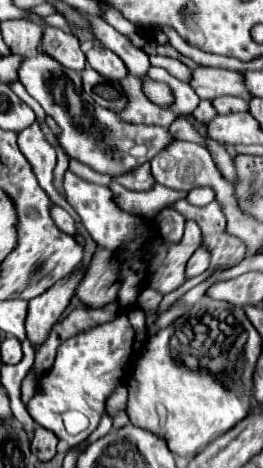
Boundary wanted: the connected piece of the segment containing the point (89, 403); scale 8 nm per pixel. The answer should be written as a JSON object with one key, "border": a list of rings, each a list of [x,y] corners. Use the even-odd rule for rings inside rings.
{"border":[[[130,308],[120,314],[114,322],[106,322],[102,326],[94,326],[94,330],[84,330],[84,334],[76,334],[58,346],[58,356],[52,368],[40,380],[36,394],[28,402],[28,412],[36,424],[54,432],[60,440],[66,440],[68,446],[76,446],[84,442],[98,426],[100,416],[104,412],[106,398],[114,392],[116,384],[126,376],[132,360],[140,354],[142,346],[148,340],[146,314],[138,308]],[[66,410],[78,410],[90,418],[88,430],[82,434],[68,434],[62,424],[62,414]]]}

